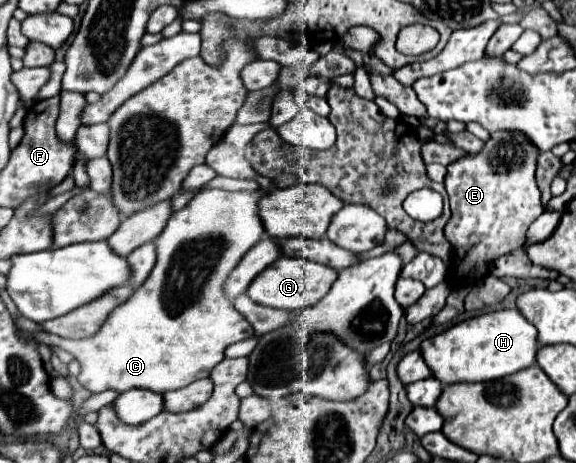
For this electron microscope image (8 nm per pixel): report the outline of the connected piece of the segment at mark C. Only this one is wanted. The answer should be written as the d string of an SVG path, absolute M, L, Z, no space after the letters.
M203 190L203 192L197 192L197 194L193 196L193 200L191 200L185 208L181 208L179 212L173 212L173 214L171 214L167 226L165 226L163 232L157 236L157 240L155 240L155 246L157 246L157 264L155 264L153 272L149 274L147 282L145 282L143 286L139 286L127 302L119 304L119 306L109 314L109 318L105 320L105 324L101 326L101 330L99 330L97 334L93 334L93 336L89 336L89 338L83 338L83 340L66 340L47 332L34 332L32 335L41 343L58 346L70 352L80 364L80 373L77 376L78 382L83 384L87 390L91 390L91 392L103 392L103 390L125 392L125 390L129 390L129 388L145 388L145 390L153 390L153 392L163 394L163 392L169 392L169 390L179 390L179 388L183 388L183 386L189 386L189 384L195 382L195 380L209 378L211 370L225 358L223 352L225 352L225 348L227 348L229 344L235 344L235 342L239 342L239 340L247 340L247 338L255 336L253 326L249 326L249 322L235 310L233 302L231 302L229 298L225 298L225 294L223 294L223 284L225 284L225 278L229 276L229 272L233 270L233 266L237 266L239 258L241 258L241 256L261 238L261 234L265 232L259 216L257 216L257 200L261 198L261 194L263 194L263 190L257 190L257 192L225 192L225 190Z

